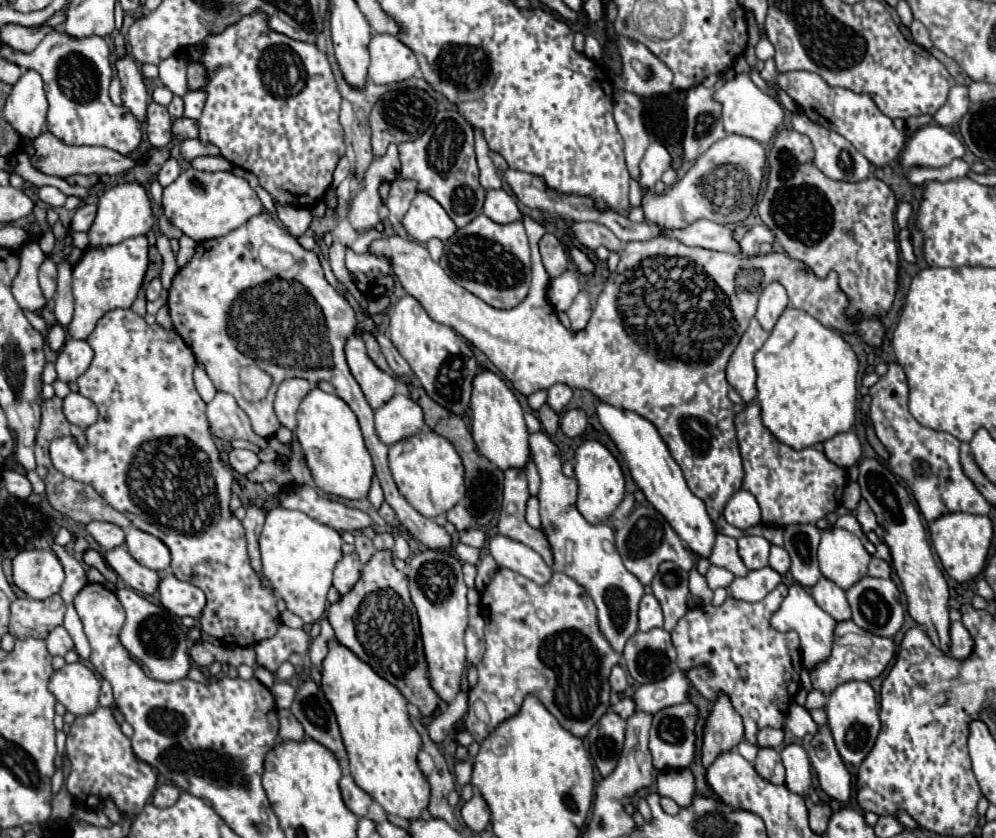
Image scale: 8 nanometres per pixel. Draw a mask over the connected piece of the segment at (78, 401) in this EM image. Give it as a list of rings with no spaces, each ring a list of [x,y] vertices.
[[[70,392],[64,398],[64,414],[70,424],[80,428],[88,428],[98,420],[98,408],[90,398],[82,396],[80,392]]]

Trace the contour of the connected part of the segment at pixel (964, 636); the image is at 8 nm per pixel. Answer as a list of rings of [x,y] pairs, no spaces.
[[[950,622],[950,654],[958,660],[964,660],[972,652],[972,636],[970,632],[962,626],[962,622]]]

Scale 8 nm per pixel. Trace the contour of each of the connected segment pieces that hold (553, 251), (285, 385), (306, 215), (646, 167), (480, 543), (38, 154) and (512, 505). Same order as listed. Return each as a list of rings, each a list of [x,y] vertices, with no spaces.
[[[546,232],[542,240],[548,240],[548,276],[554,278],[564,274],[570,266],[568,266],[568,254],[564,252],[560,240],[552,232]]]
[[[292,378],[292,380],[284,380],[276,392],[274,410],[280,424],[286,426],[288,430],[296,430],[296,410],[304,400],[304,396],[308,394],[308,390],[310,390],[308,380]]]
[[[274,202],[274,206],[276,206],[278,220],[288,228],[290,234],[302,236],[308,230],[312,220],[312,212],[308,208],[296,208],[296,206],[278,204],[278,202]]]
[[[652,142],[640,162],[640,186],[644,188],[652,188],[654,182],[660,180],[660,176],[664,174],[664,170],[668,170],[672,164],[672,156],[666,150],[664,144],[660,142]]]
[[[470,528],[470,530],[464,530],[460,534],[460,542],[468,544],[468,546],[474,546],[474,548],[484,548],[486,544],[486,534],[478,528]]]
[[[50,132],[40,134],[34,140],[34,154],[30,156],[30,164],[42,172],[42,174],[50,174],[50,176],[58,176],[58,178],[68,178],[74,174],[110,174],[110,176],[118,176],[124,174],[126,170],[134,168],[138,164],[138,160],[124,156],[116,150],[104,148],[104,146],[68,146],[64,142],[60,142],[56,136],[52,136]]]
[[[522,468],[504,470],[504,502],[498,520],[498,532],[510,540],[526,544],[528,548],[536,550],[546,564],[552,564],[552,550],[546,534],[542,530],[532,530],[524,520],[528,496],[526,472]]]

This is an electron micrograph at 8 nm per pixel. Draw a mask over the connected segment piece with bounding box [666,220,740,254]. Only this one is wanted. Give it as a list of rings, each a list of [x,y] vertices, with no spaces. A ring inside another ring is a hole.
[[[710,220],[694,222],[684,230],[666,230],[668,238],[676,238],[686,246],[700,246],[708,250],[740,254],[740,244],[734,240],[734,232],[728,226],[720,226]]]

